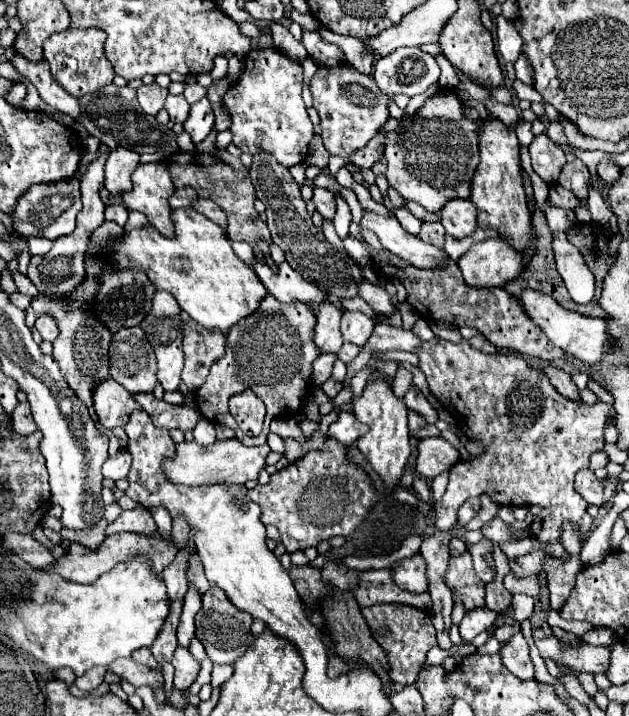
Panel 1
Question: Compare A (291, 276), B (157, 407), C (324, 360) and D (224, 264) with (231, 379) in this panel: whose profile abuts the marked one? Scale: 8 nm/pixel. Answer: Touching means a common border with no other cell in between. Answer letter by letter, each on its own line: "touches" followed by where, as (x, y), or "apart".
A: touches (288, 303)
B: touches (198, 410)
C: touches (311, 367)
D: touches (249, 314)

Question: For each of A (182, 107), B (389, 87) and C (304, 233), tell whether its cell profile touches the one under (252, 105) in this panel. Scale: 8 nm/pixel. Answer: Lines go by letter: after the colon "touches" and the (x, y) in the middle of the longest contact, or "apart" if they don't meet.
A: apart
B: apart
C: touches (273, 157)

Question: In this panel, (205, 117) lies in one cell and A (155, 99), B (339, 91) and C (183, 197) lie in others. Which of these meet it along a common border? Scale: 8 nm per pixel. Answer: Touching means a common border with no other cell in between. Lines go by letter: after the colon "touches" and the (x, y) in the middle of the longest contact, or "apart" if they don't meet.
A: apart
B: apart
C: apart

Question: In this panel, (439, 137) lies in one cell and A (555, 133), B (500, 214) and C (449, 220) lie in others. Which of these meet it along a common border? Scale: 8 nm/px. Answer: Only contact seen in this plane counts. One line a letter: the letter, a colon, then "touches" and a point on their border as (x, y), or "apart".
A: apart
B: touches (478, 160)
C: touches (452, 199)

